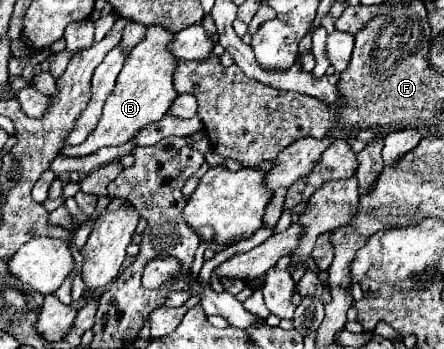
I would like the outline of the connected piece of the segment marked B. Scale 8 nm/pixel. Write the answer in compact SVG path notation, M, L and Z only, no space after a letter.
M159 25L147 27L147 35L145 35L143 43L139 43L139 47L135 47L135 51L131 51L131 55L127 57L121 73L119 73L119 79L115 83L115 89L111 91L111 95L105 101L99 125L87 137L87 141L81 143L79 147L65 147L61 151L65 157L85 157L85 155L99 151L101 147L123 145L145 125L159 121L167 113L167 109L171 107L171 103L177 97L175 87L173 87L173 73L179 63L177 57L167 49L167 45L171 41L173 41L171 31L167 31Z

